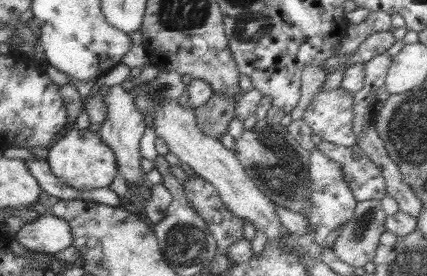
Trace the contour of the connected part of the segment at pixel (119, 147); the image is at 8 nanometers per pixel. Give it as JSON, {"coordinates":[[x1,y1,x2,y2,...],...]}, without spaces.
{"coordinates":[[127,85,110,86,105,102,107,116,96,128,97,133,101,140,115,153,115,157,118,160,118,174,125,177,125,182,128,186,137,185,137,187,141,187,145,174,140,162,142,159,140,154,140,138,147,127,148,119,145,118,141,111,135,108,133,97,129,93]]}

